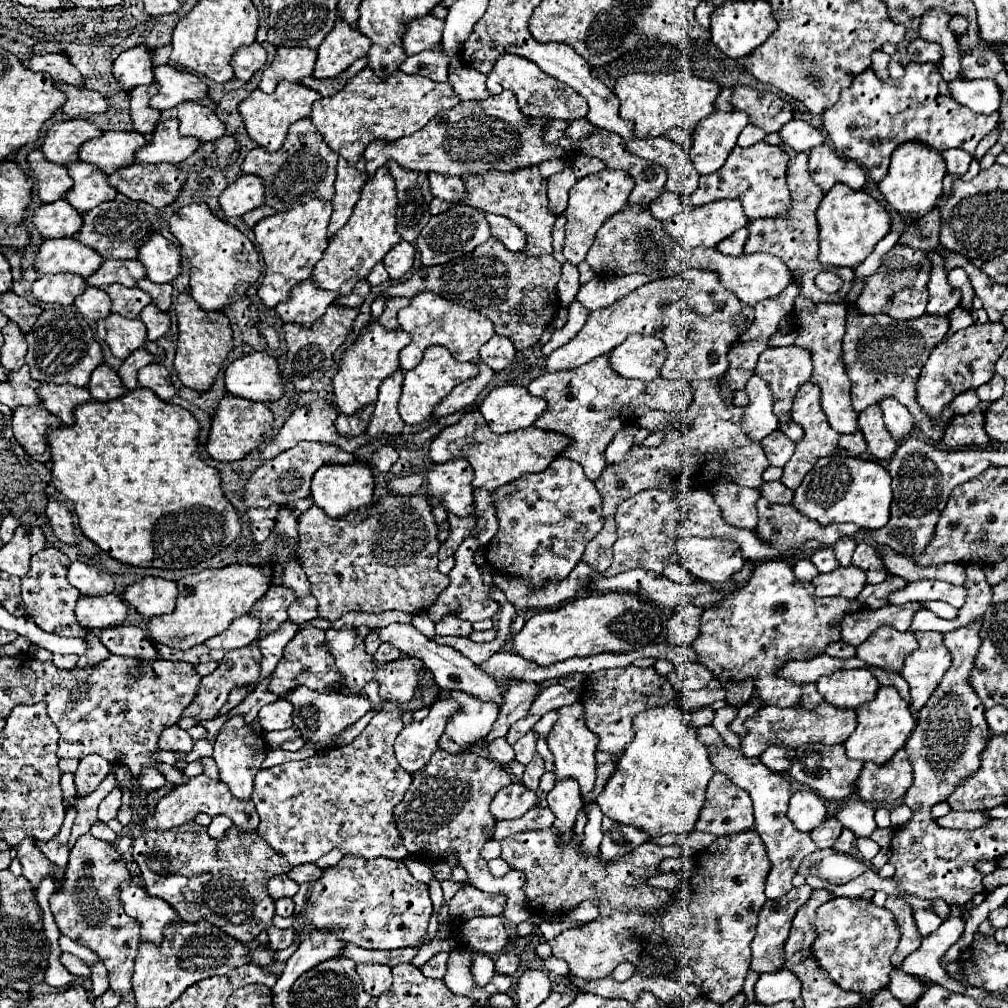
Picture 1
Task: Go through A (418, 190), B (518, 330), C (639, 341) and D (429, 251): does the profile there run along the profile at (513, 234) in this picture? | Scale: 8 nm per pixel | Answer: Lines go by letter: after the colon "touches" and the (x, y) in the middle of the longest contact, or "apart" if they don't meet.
A: apart
B: touches (504, 245)
C: apart
D: touches (487, 223)

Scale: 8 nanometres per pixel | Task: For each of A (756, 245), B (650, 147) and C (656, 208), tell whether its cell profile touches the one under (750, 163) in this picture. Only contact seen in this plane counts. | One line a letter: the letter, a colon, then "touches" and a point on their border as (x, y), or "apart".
A: touches (789, 195)
B: touches (696, 189)
C: touches (688, 202)

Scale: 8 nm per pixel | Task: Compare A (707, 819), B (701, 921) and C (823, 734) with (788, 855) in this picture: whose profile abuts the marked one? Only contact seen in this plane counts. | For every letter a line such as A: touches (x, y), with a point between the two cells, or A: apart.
A: touches (743, 789)
B: touches (767, 857)
C: touches (747, 756)

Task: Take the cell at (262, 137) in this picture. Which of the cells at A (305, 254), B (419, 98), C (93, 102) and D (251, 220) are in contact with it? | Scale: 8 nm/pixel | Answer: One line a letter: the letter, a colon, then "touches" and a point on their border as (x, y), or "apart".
A: apart
B: touches (312, 105)
C: apart
D: apart

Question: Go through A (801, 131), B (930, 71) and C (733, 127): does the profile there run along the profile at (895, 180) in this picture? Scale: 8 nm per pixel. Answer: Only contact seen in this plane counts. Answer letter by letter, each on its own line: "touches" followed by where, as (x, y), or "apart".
A: apart
B: touches (900, 146)
C: apart

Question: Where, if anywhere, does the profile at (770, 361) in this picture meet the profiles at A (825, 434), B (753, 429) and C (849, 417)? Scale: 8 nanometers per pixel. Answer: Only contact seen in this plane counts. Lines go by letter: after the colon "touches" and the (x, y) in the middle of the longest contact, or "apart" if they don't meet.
A: touches (793, 398)
B: touches (771, 395)
C: touches (810, 357)

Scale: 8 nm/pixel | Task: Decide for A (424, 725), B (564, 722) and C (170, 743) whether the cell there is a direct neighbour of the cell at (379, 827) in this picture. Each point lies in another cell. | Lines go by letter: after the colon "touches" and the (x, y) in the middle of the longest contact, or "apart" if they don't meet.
A: touches (395, 755)
B: apart
C: apart

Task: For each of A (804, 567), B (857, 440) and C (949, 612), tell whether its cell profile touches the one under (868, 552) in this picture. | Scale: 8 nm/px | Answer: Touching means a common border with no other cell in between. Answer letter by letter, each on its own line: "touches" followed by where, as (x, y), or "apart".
A: apart
B: apart
C: apart

